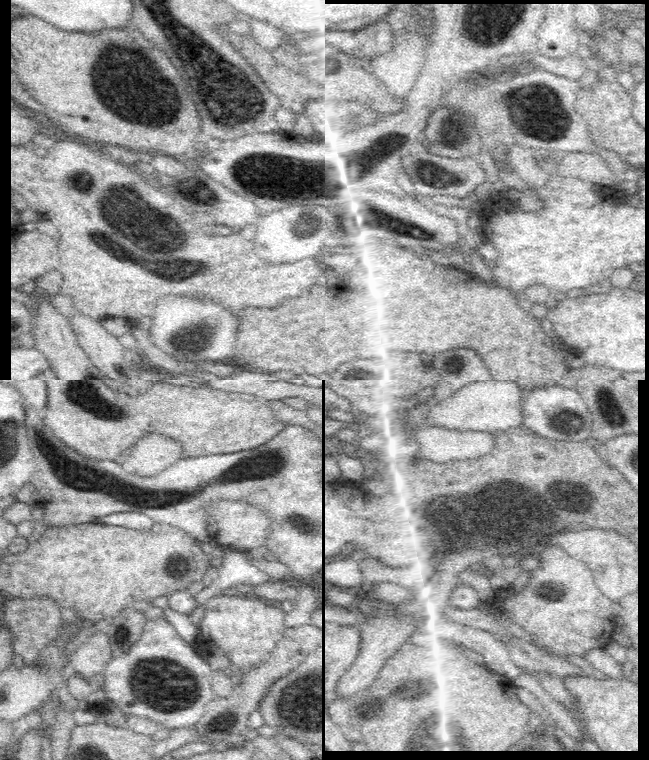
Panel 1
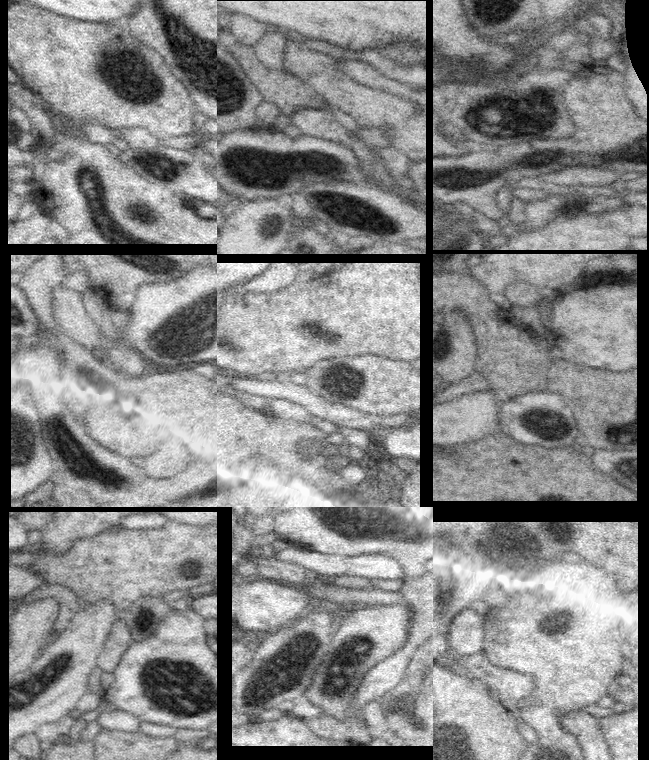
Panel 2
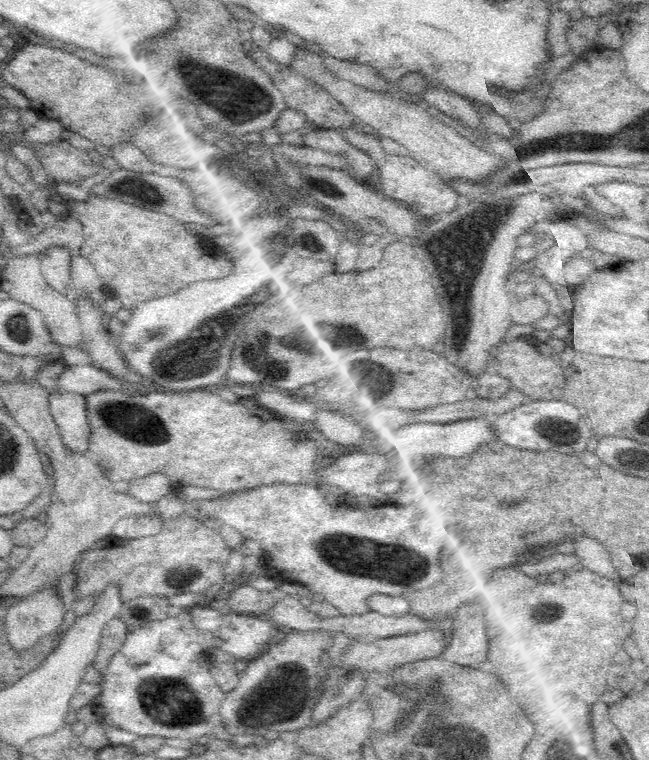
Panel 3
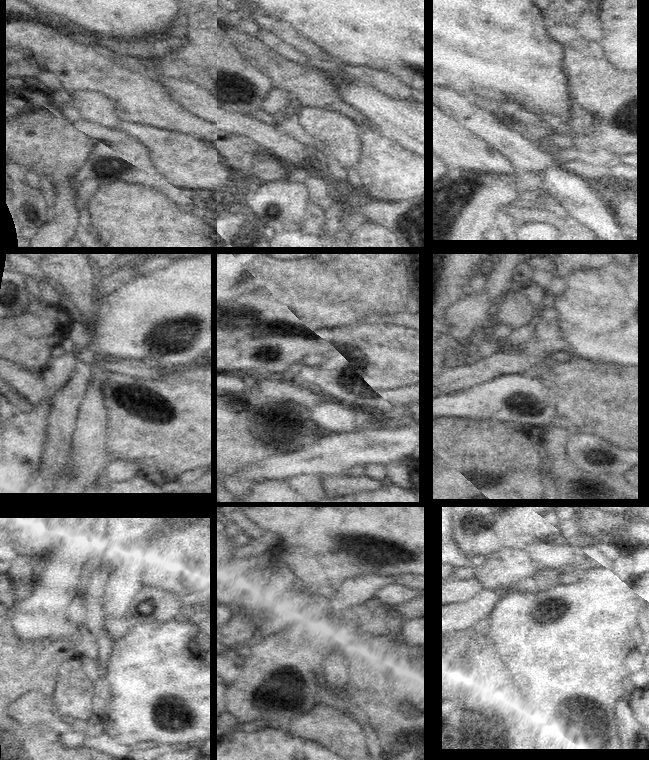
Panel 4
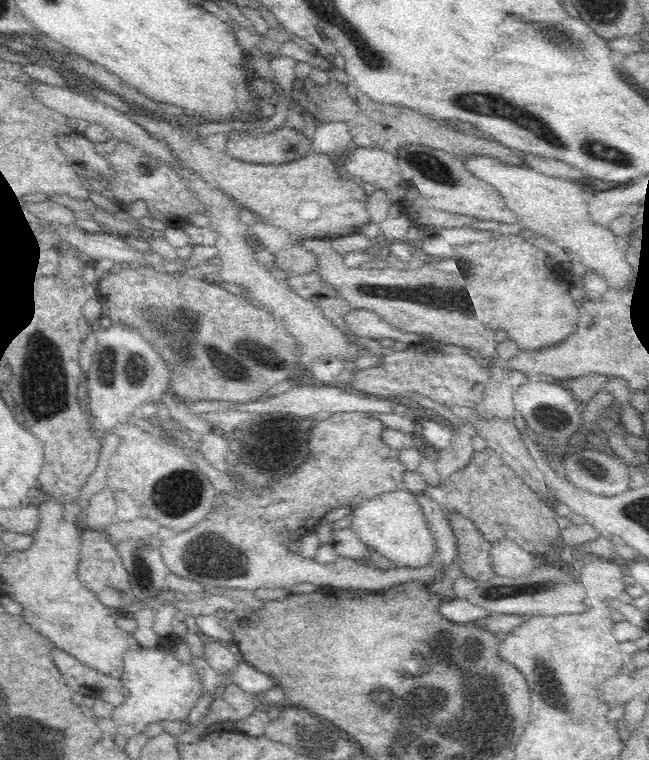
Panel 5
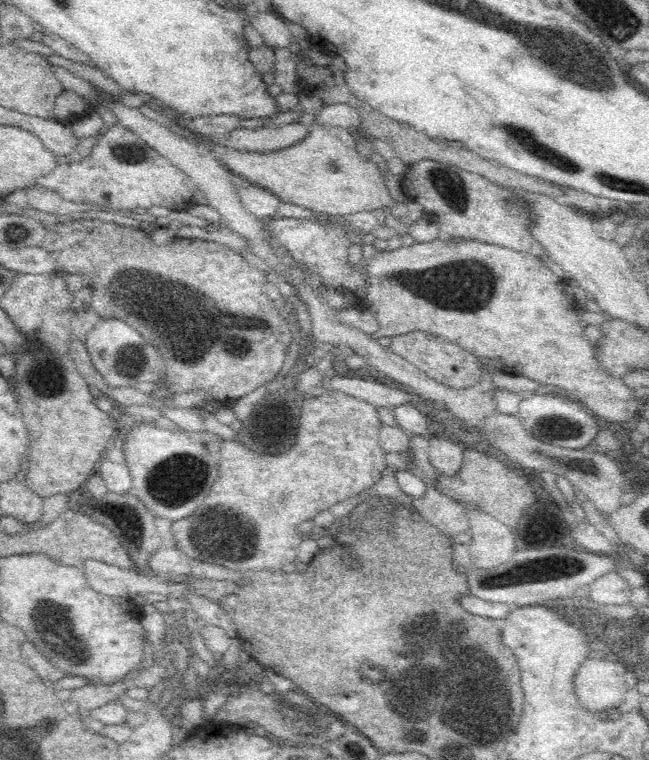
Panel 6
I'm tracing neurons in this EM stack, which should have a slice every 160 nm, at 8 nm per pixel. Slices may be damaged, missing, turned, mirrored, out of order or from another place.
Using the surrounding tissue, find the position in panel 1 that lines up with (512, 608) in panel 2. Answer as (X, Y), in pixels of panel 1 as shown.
(502, 577)

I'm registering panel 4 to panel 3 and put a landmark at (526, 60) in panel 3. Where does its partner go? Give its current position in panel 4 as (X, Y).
(503, 52)

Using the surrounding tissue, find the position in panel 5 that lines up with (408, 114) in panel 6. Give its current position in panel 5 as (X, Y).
(400, 98)

